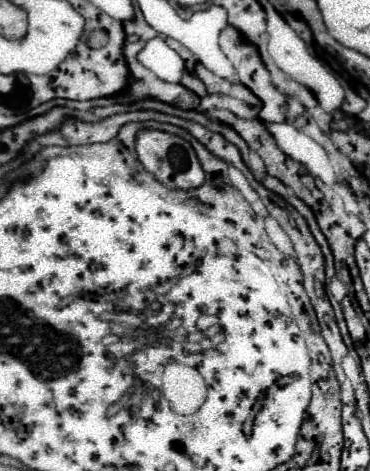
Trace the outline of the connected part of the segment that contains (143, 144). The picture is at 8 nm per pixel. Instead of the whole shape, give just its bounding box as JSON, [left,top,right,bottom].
[135,128,205,190]

